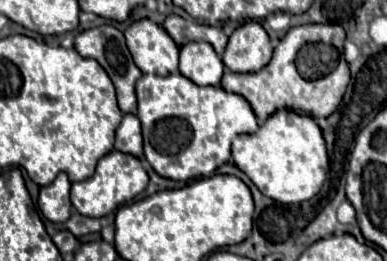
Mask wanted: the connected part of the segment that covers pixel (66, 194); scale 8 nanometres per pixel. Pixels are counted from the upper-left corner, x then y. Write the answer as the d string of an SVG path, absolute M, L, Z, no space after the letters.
M64 172L58 174L52 184L40 188L38 206L50 222L66 222L68 220L68 216L72 214L70 180Z

